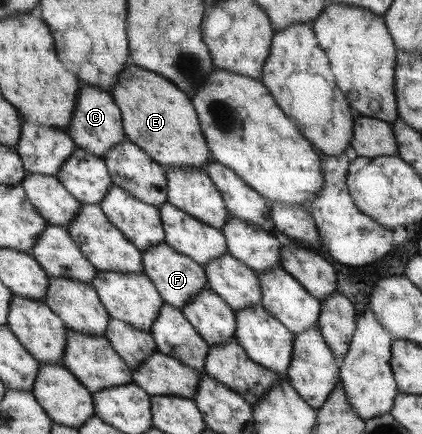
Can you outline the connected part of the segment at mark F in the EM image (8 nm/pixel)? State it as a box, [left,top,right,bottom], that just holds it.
[141,242,206,310]

